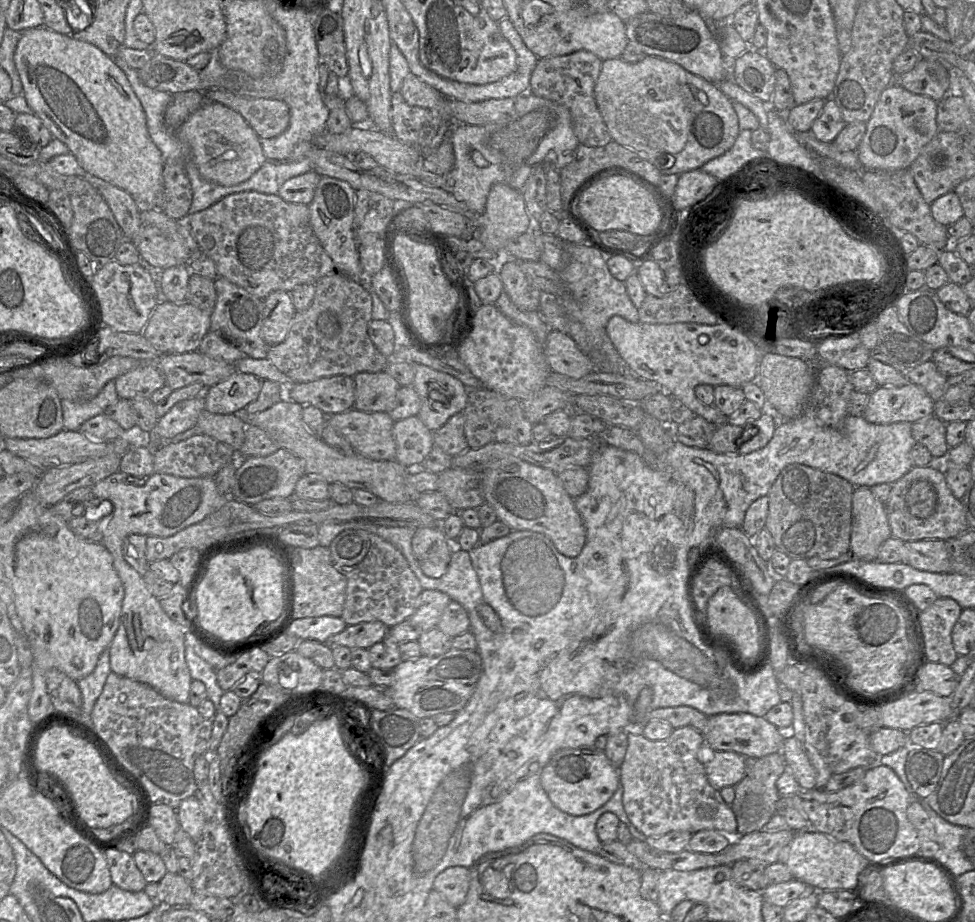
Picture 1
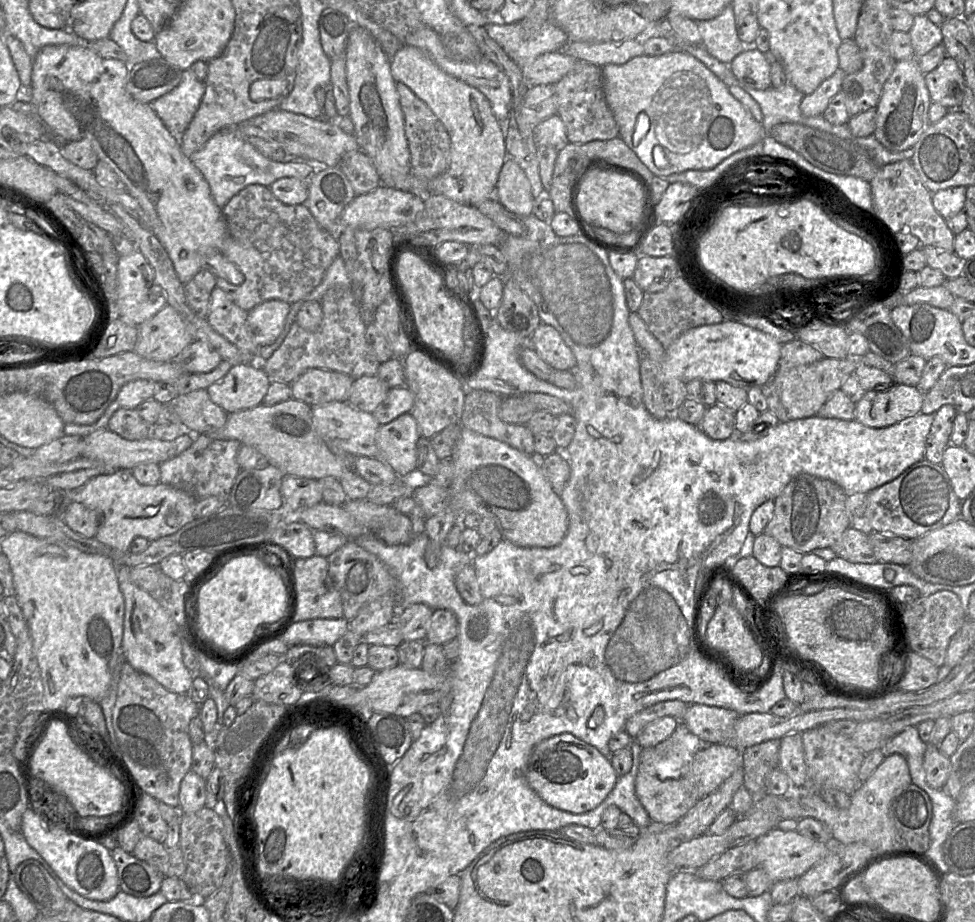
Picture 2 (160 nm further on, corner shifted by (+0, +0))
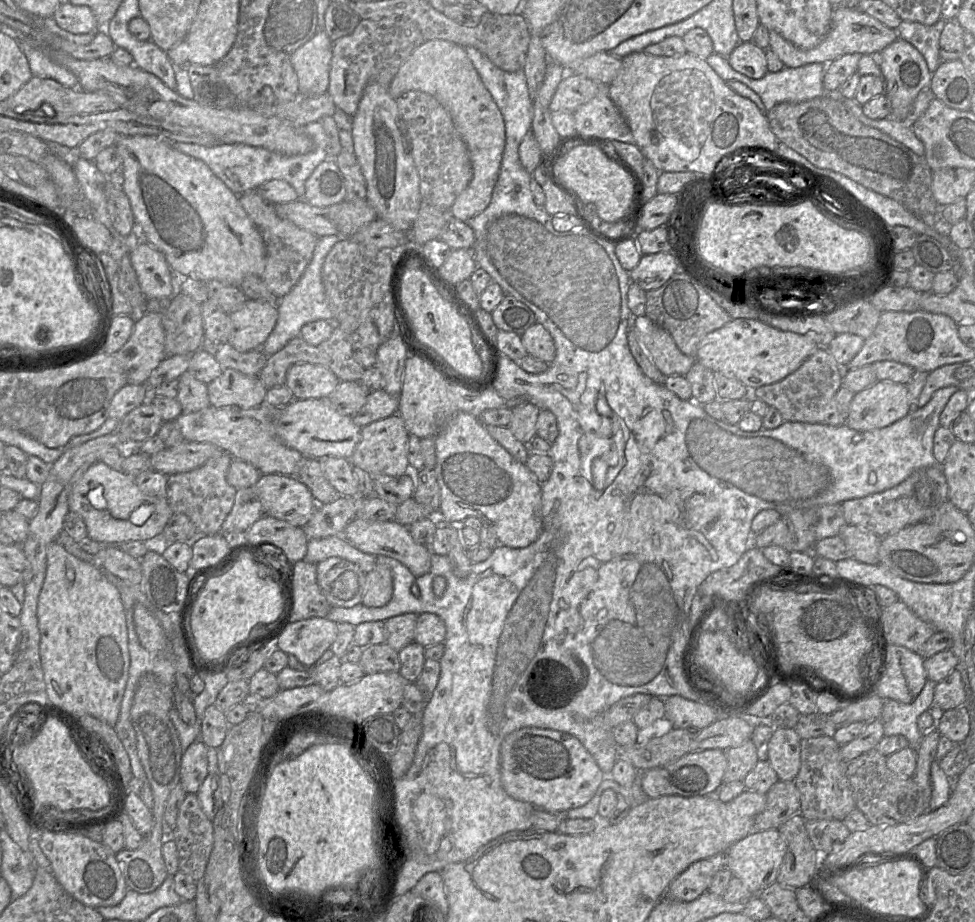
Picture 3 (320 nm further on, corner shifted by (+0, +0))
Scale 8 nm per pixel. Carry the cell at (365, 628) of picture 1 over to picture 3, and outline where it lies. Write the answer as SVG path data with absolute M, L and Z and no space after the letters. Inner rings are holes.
M377 564L366 574L361 603L366 607L382 607L390 601L392 593L393 580L389 567Z

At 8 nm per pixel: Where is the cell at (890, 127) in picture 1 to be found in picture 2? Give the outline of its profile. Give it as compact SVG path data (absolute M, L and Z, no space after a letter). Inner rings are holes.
M917 59L896 61L893 72L884 83L876 106L876 129L873 135L890 151L911 150L930 125L928 112L931 102Z

